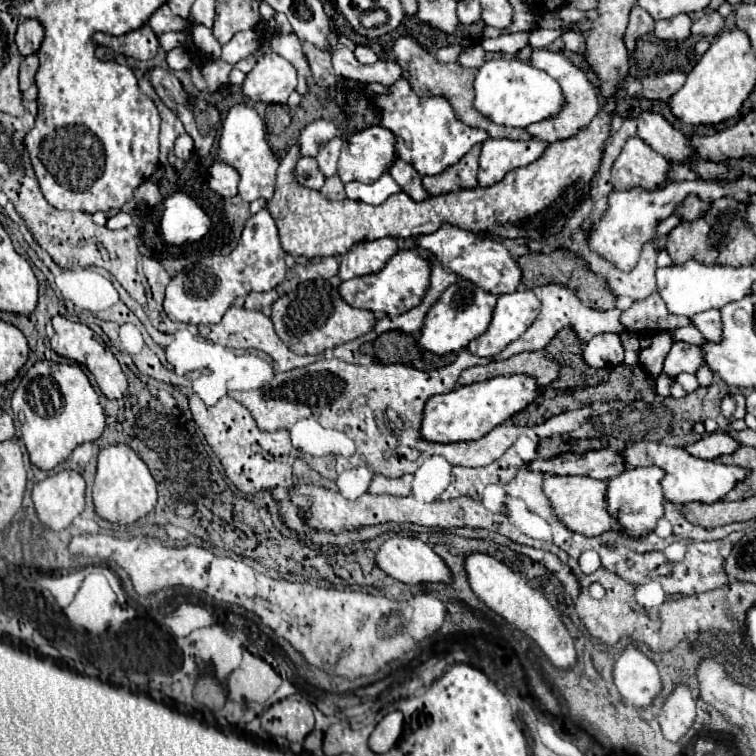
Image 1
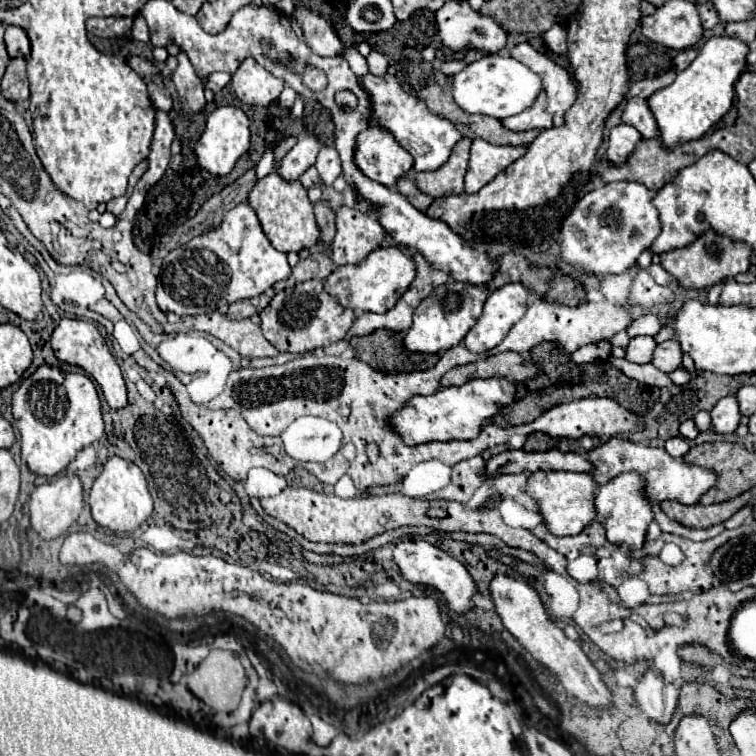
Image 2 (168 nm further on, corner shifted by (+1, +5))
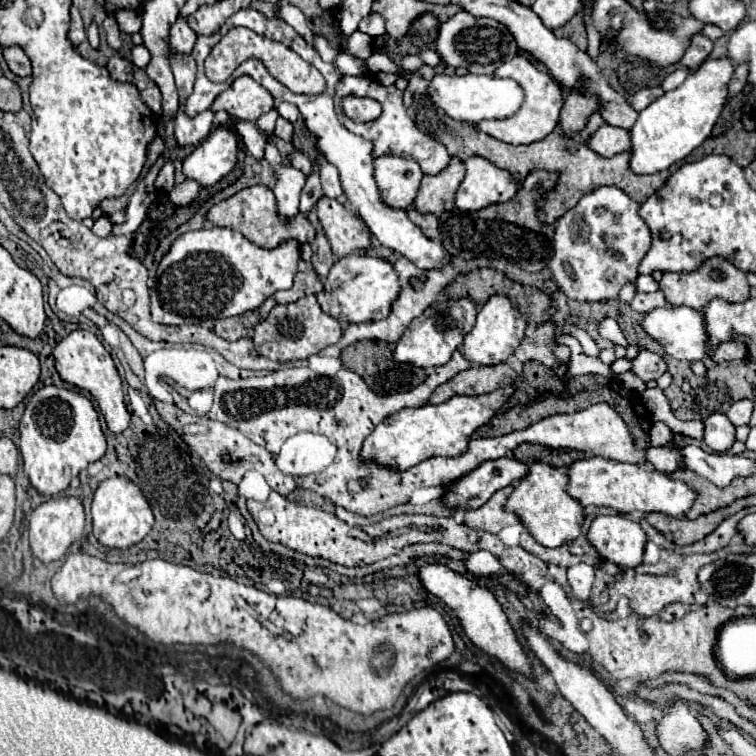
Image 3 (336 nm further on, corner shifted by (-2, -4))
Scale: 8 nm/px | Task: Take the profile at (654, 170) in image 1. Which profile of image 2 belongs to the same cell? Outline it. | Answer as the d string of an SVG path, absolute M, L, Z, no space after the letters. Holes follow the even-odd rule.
M619 123L609 131L607 137L607 159L611 163L621 165L635 149L635 145L641 141L641 135L637 129L633 129L627 123Z

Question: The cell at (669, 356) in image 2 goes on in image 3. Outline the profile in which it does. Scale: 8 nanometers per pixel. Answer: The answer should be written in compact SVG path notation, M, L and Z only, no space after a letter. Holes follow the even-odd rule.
M642 350L636 358L634 358L634 374L638 374L644 382L648 380L658 380L666 370L668 364L664 362L662 356L650 352L650 350Z

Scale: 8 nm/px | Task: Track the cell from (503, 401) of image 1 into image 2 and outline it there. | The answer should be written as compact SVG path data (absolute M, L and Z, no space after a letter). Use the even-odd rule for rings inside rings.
M473 379L461 387L439 389L433 395L411 397L387 421L407 445L421 445L431 441L471 441L479 435L481 423L493 417L501 407L513 403L515 385L507 379Z

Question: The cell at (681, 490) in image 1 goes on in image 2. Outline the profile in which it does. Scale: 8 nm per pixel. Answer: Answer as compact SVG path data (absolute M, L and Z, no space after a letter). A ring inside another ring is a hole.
M609 439L607 443L589 451L589 461L593 463L591 477L597 485L603 485L615 479L621 473L635 471L645 479L645 497L651 501L675 499L683 505L695 505L703 493L707 493L715 485L715 473L701 469L697 465L689 465L683 459L671 457L663 447L647 447L641 443L633 443L627 439Z

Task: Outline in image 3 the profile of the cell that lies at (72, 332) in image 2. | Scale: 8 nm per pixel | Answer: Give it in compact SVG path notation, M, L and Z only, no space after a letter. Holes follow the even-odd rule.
M74 330L70 332L56 348L54 348L54 360L56 360L56 370L62 376L64 382L70 382L78 388L88 390L96 400L98 406L106 418L108 430L112 432L124 432L130 424L130 412L124 404L124 392L122 392L122 380L118 376L118 370L112 362L112 356L108 350L102 346L98 336L90 330Z

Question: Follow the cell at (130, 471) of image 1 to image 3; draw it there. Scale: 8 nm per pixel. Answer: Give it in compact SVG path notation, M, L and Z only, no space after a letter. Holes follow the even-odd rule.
M114 476L104 480L96 488L92 500L92 526L94 526L94 536L98 538L100 544L110 548L130 548L150 532L152 524L154 524L154 514L150 510L150 504L146 502L140 488L128 478Z

